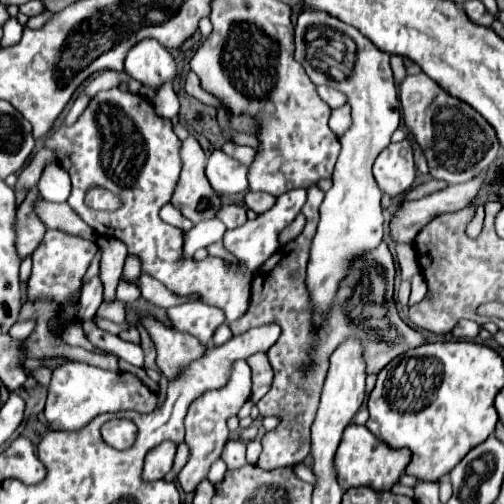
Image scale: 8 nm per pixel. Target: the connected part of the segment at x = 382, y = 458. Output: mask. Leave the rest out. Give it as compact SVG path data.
M352 422L344 428L340 446L334 456L334 470L342 490L358 488L358 486L368 486L376 492L390 490L404 474L404 466L408 466L408 450L392 450L384 446L378 438L370 434L366 426L358 426Z

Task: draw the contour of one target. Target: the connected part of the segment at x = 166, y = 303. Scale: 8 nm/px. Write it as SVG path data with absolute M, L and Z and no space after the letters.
M140 276L140 290L142 290L142 296L152 302L154 306L160 306L160 308L172 308L172 306L178 306L178 304L184 304L184 302L192 302L192 298L188 296L178 296L174 292L170 292L162 282L156 282L154 278L148 278L148 276Z

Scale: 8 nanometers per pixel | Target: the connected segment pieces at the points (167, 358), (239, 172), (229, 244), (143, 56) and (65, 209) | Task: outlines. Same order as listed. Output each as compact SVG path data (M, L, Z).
M146 318L142 324L146 326L156 344L156 362L166 378L176 378L178 372L188 366L188 362L196 360L206 350L204 346L200 346L200 342L196 342L196 338L188 334L176 334L176 330L152 318Z
M214 150L206 164L206 178L218 196L240 194L248 190L248 166Z
M298 188L298 190L282 194L278 198L278 202L268 212L258 214L256 220L248 220L240 228L226 230L226 234L224 234L226 250L232 252L242 264L246 264L250 272L256 272L278 250L278 234L280 234L280 230L284 230L300 214L304 202L306 202L306 188Z
M156 40L138 42L124 62L124 72L138 80L142 86L158 90L166 82L174 82L176 64L168 50L164 50Z
M36 198L34 212L40 222L50 230L60 230L72 236L82 236L88 240L96 240L94 230L82 222L82 218L68 206L68 202L48 202L44 198Z

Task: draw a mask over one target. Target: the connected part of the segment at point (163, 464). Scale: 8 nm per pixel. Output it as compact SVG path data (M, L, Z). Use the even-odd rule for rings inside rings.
M162 442L158 444L158 450L150 450L144 462L144 480L152 482L152 480L164 478L172 468L174 454L176 454L174 442Z

